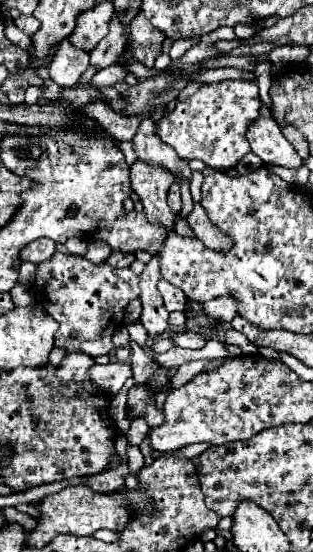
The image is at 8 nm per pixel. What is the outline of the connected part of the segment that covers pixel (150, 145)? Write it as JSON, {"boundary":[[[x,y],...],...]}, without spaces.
{"boundary":[[[145,118],[133,138],[133,150],[139,160],[143,160],[149,166],[161,166],[167,172],[175,174],[175,180],[191,180],[191,168],[185,160],[181,160],[171,146],[159,142],[155,138],[155,122],[151,118]]]}

